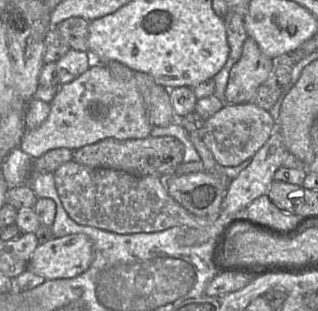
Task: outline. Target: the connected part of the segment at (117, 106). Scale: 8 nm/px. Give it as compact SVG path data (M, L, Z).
M94 61L84 73L60 85L50 104L50 113L36 129L27 129L19 148L37 159L56 148L73 151L106 138L142 139L151 136L153 125L147 115L141 93L133 86L115 78L109 69Z

